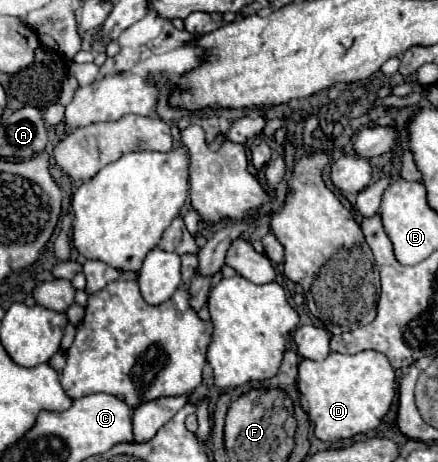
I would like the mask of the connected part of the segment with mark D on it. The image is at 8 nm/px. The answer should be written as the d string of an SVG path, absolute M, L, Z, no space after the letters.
M363 350L351 356L331 352L321 362L303 360L297 384L307 400L307 414L315 424L315 436L325 442L375 430L395 400L395 370L387 356L377 350Z

